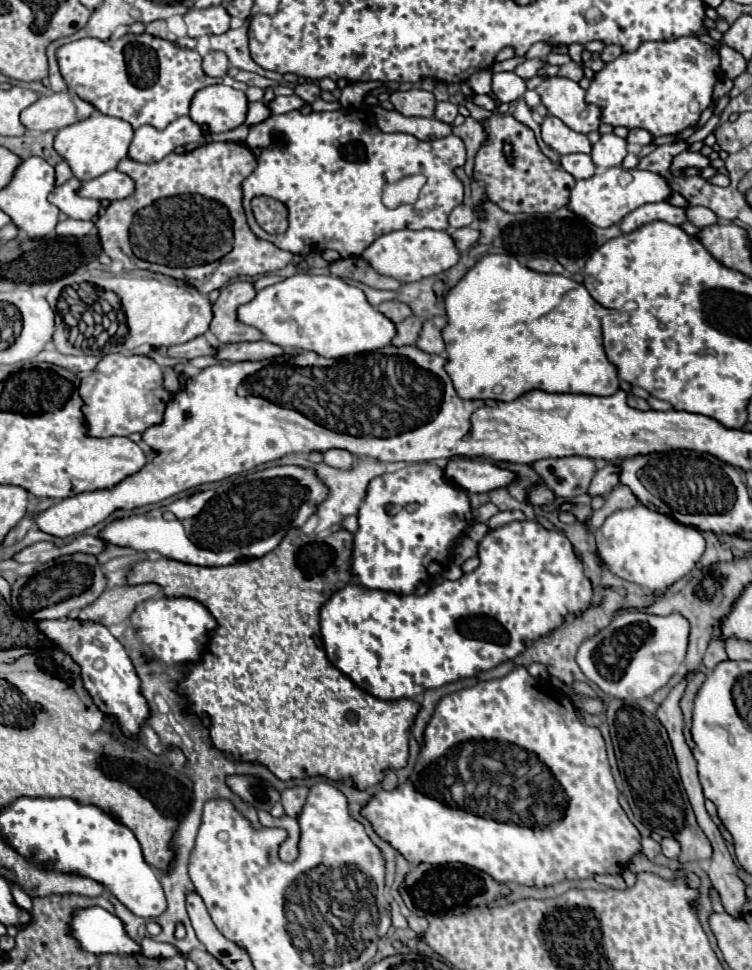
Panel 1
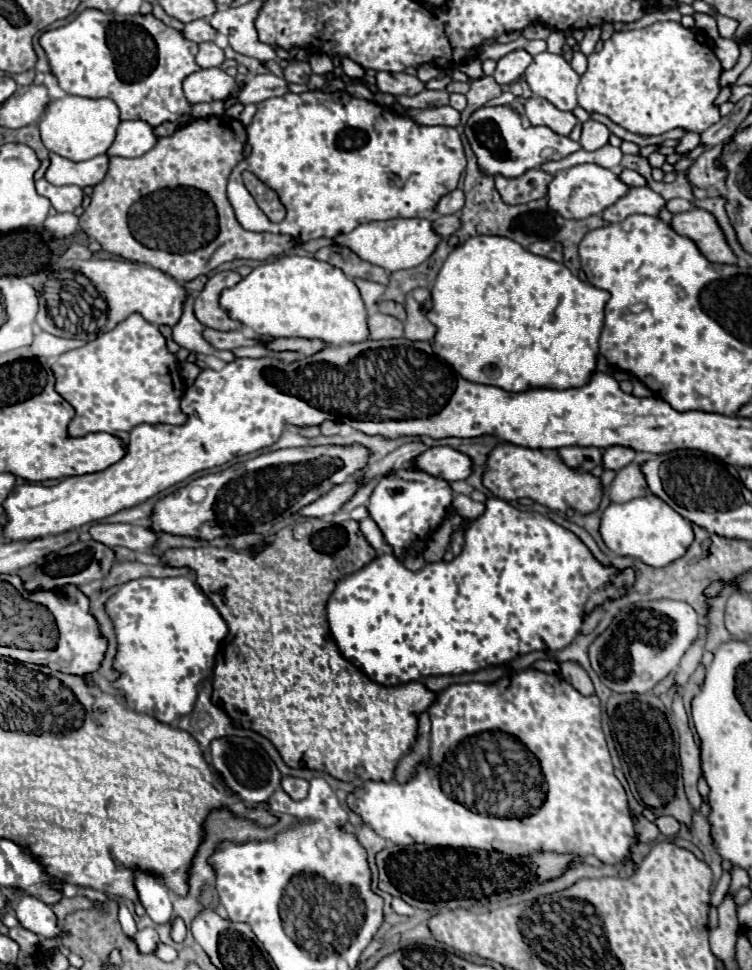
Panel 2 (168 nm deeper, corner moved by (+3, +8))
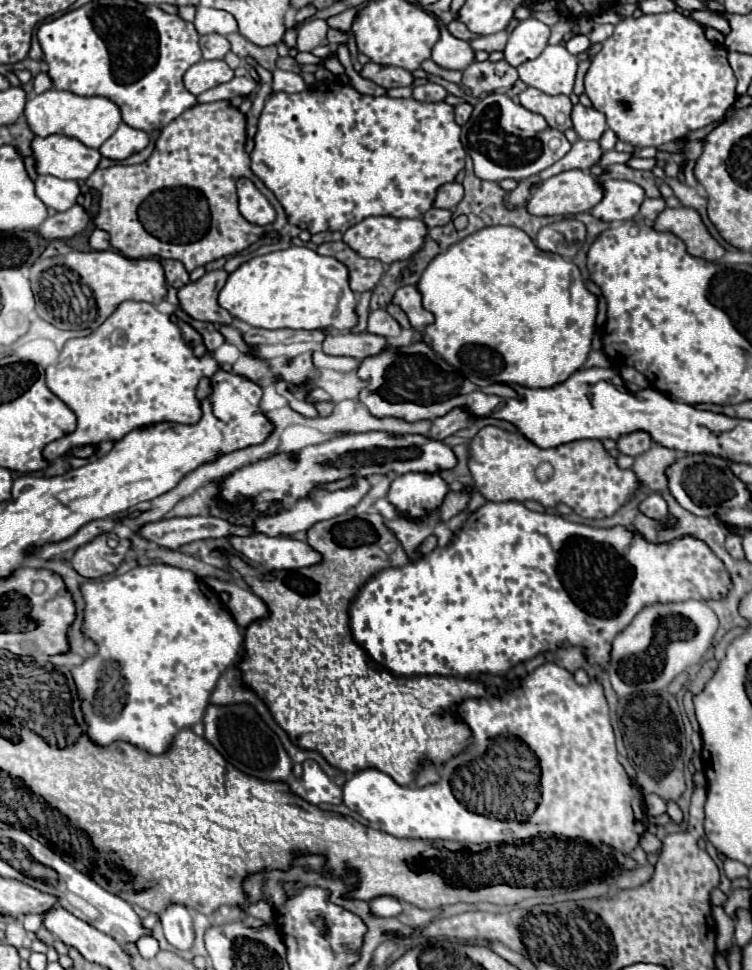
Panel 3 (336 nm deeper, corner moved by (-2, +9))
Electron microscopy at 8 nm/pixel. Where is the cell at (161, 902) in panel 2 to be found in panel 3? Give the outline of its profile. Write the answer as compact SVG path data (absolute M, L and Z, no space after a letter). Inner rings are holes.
M169 904L165 908L165 912L159 916L163 930L165 930L165 938L169 940L169 944L173 944L179 950L189 950L193 944L193 922L191 922L191 914L185 906L181 904Z

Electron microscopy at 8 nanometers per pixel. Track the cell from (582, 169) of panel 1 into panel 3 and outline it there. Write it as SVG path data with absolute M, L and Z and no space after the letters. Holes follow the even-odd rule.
M495 92L481 98L473 106L471 118L461 128L461 142L465 152L473 158L475 174L481 180L525 180L529 176L539 174L549 168L557 160L561 160L571 144L563 132L553 130L545 118L539 114L529 114L521 104L515 104L507 94Z

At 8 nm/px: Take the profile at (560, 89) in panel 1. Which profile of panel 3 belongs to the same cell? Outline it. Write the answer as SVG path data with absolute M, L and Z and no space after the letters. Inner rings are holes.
M547 46L535 60L529 60L517 68L519 78L545 94L565 94L571 96L575 72L577 72L577 56L569 54L565 46Z

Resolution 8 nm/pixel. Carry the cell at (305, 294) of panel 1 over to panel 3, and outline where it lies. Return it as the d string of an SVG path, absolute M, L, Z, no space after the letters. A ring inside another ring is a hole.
M305 246L257 256L233 274L219 292L219 306L235 318L265 330L325 330L349 332L357 326L355 292L349 288L349 270L331 256L321 256Z

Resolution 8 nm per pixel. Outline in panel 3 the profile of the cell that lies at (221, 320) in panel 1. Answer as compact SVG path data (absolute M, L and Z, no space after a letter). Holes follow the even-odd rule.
M213 270L207 272L203 278L199 278L195 284L189 282L179 290L179 302L181 308L193 318L203 320L211 324L231 324L233 316L223 310L217 302L219 290L225 286L229 274L225 270Z

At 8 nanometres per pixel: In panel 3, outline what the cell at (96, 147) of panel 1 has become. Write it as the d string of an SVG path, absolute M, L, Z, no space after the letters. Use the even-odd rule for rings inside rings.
M47 90L43 94L33 96L25 106L25 118L29 122L29 128L41 136L69 136L79 142L83 142L89 148L101 148L101 144L111 138L111 134L121 124L121 110L115 102L111 102L105 96L79 96L73 92L61 92L61 90Z

